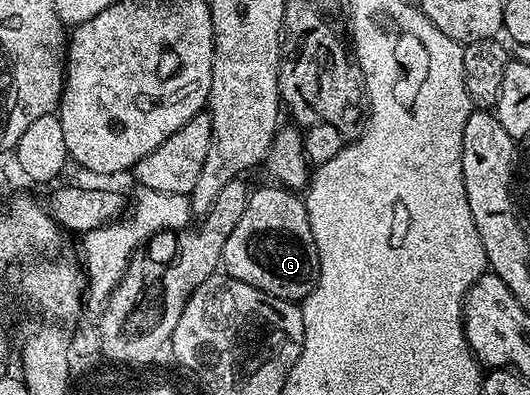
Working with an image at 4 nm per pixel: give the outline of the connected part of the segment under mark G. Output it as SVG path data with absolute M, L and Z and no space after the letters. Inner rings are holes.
M268 186L250 190L247 209L243 209L243 217L239 217L223 245L221 267L235 281L255 285L271 297L300 301L311 294L319 277L319 253L311 233L309 210L296 190Z

